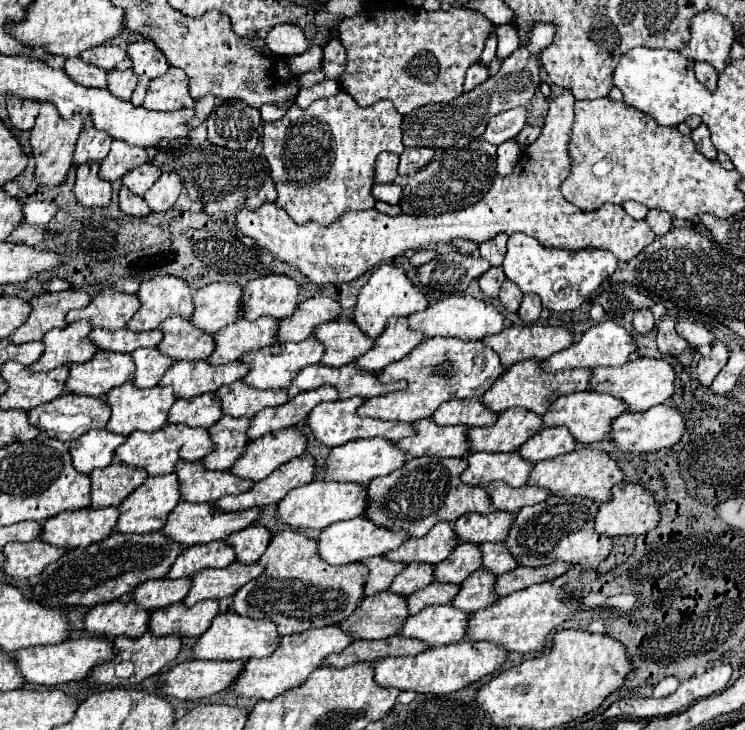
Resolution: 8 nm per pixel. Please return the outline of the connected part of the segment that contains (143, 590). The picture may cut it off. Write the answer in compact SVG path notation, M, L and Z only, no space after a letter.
M153 579L153 581L145 581L141 583L135 593L133 599L143 605L145 609L161 609L165 605L173 605L179 603L181 599L185 599L185 595L189 593L189 583L191 579Z

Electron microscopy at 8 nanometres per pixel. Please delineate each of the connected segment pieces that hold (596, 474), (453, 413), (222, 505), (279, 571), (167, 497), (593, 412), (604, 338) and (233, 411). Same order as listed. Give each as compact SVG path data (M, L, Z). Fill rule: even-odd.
M577 449L549 461L541 461L533 467L529 485L539 485L551 491L551 495L581 495L587 499L595 499L599 505L611 499L611 489L625 479L623 471L619 469L617 461L599 449Z
M451 399L443 403L431 419L439 425L489 427L497 421L497 413L485 407L479 399Z
M305 453L291 463L285 463L263 481L257 481L251 491L221 497L215 507L221 511L243 511L249 507L267 507L279 503L291 489L307 485L315 479L315 459Z
M297 531L275 533L259 563L265 567L265 573L233 595L233 607L245 617L271 619L281 635L337 625L353 615L361 597L365 597L363 589L369 569L363 563L329 565L317 555L317 541Z
M175 473L163 475L163 477L147 477L141 487L137 487L121 505L121 517L117 521L117 531L119 533L151 533L151 531L161 531L165 525L165 519L173 507L181 501L179 495L179 479Z
M585 391L585 393L571 393L565 395L561 399L557 399L551 409L543 415L543 425L545 427L557 427L557 425L565 425L569 427L571 435L579 441L579 443L595 443L595 441L605 441L611 435L611 423L613 419L617 419L619 415L623 415L627 411L625 403L609 393L595 393L595 391Z
M603 321L595 327L591 327L589 331L585 331L585 335L581 337L581 341L573 343L571 347L551 355L549 359L543 361L543 369L545 371L561 371L561 369L573 369L573 367L609 367L609 365L623 365L629 361L629 357L637 351L637 343L635 337L621 325L617 325L615 321Z
M235 381L221 391L215 393L221 399L221 407L225 415L243 417L249 415L253 419L261 409L283 405L287 397L287 389L273 389L273 391L259 391L249 387L243 381Z

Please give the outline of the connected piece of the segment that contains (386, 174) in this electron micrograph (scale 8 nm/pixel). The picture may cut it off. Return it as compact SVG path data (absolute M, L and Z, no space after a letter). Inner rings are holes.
M381 153L375 165L375 183L393 183L397 177L397 165L399 165L399 155Z

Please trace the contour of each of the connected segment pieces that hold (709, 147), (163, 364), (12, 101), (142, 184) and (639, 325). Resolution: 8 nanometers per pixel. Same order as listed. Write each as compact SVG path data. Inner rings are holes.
M701 123L697 129L693 129L691 139L693 139L697 151L701 151L701 155L705 155L707 159L717 159L717 151L715 151L715 147L713 147L713 143L711 143L709 129L707 129L703 123Z
M157 347L153 349L137 349L131 353L137 373L133 379L133 385L137 387L153 387L159 383L159 379L165 375L165 371L175 363L167 355L163 355Z
M15 95L7 99L7 111L13 127L21 131L29 131L35 125L35 117L39 113L39 103L33 99L17 99Z
M145 163L145 165L129 171L121 181L131 189L131 193L145 195L153 187L153 183L159 179L159 175L161 175L159 167L153 167L151 163Z
M639 309L633 313L633 327L639 335L645 335L649 333L653 327L655 327L655 319L653 319L653 313L651 309Z

